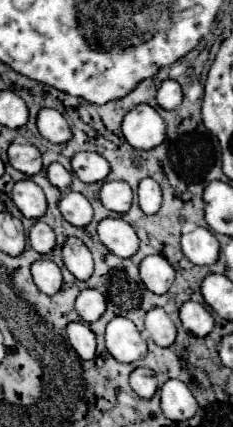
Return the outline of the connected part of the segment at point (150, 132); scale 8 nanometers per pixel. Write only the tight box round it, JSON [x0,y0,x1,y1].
[123,104,165,150]

